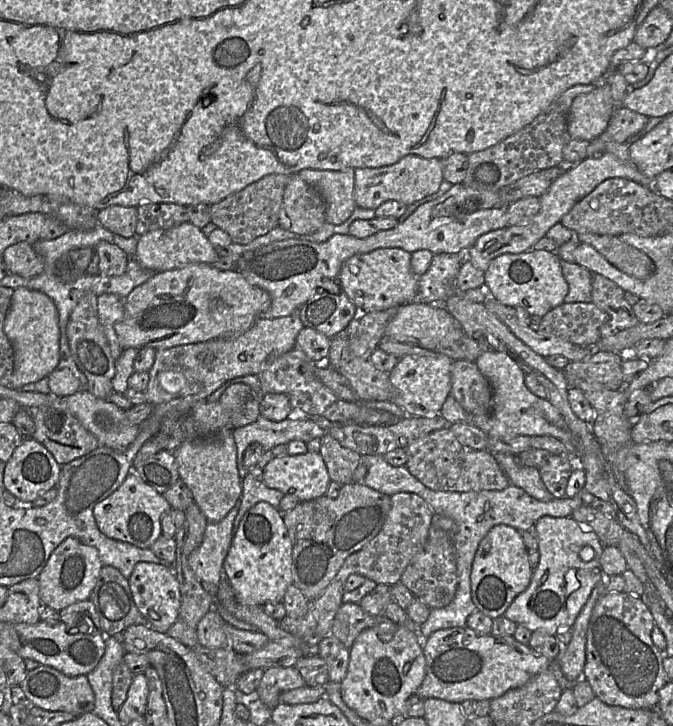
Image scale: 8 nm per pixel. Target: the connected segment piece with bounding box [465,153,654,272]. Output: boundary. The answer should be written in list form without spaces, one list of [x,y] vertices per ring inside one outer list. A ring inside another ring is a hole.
[[[604,153],[596,157],[588,157],[564,171],[540,197],[540,210],[527,223],[518,226],[507,226],[481,235],[475,244],[465,252],[465,258],[483,272],[487,271],[491,261],[502,254],[516,254],[528,251],[555,224],[560,223],[562,217],[572,207],[601,182],[609,178],[625,178],[644,187],[652,188],[653,180],[643,175],[630,161],[620,160],[611,153]]]

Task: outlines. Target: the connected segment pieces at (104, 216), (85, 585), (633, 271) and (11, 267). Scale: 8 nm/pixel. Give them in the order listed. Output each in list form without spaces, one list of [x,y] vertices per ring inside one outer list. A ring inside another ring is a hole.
[[[111,206],[95,211],[98,224],[116,235],[130,238],[136,235],[137,208],[126,206]]]
[[[67,537],[51,553],[38,576],[39,598],[43,606],[60,611],[69,605],[88,600],[103,564],[95,548]]]
[[[575,233],[580,243],[597,250],[609,263],[623,273],[647,280],[656,271],[652,260],[642,251],[624,243],[617,236],[594,233]]]
[[[27,242],[11,245],[1,255],[8,274],[19,275],[24,278],[33,278],[44,271],[44,260],[38,255],[34,246]]]

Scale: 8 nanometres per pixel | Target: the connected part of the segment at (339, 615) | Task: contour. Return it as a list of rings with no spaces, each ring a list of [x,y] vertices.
[[[343,603],[334,617],[330,634],[350,649],[364,629],[386,619],[384,615],[373,616],[367,613],[359,603]]]

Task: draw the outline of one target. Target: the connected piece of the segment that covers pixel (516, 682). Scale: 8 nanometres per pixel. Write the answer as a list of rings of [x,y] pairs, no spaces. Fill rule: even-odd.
[[[467,626],[433,632],[424,642],[423,651],[426,674],[415,697],[421,700],[437,698],[458,704],[466,700],[478,702],[498,698],[547,670],[551,662],[529,645],[518,642],[514,636],[482,634]]]

